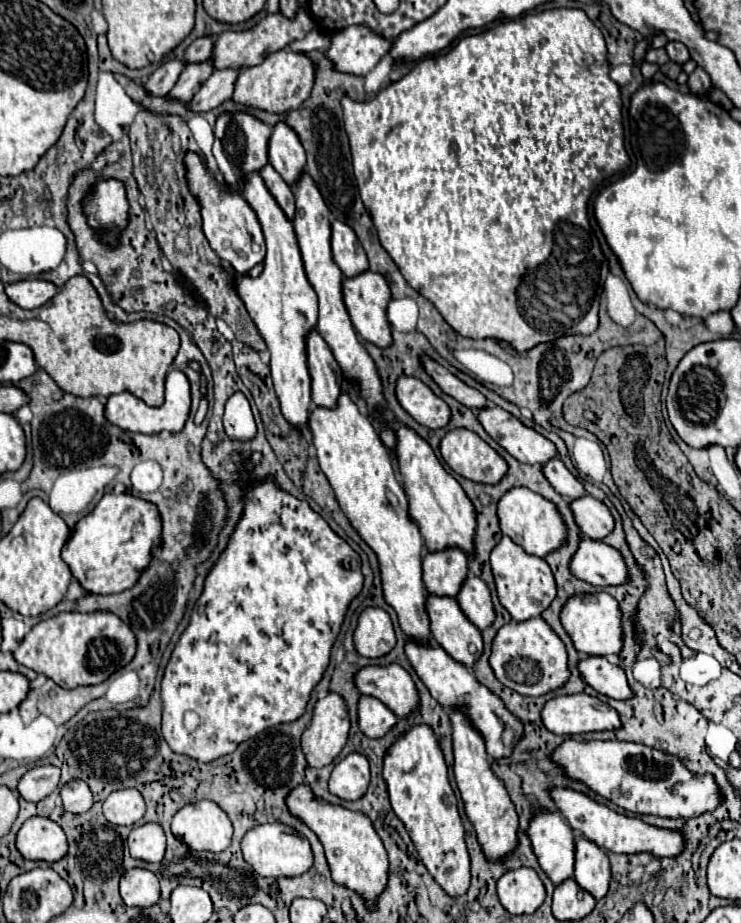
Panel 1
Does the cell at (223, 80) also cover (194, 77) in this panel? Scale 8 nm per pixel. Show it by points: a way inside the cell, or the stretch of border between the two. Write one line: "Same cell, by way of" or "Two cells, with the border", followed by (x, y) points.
Two cells, with the border (187, 104), (194, 98), (194, 95), (204, 84), (204, 81), (215, 70)

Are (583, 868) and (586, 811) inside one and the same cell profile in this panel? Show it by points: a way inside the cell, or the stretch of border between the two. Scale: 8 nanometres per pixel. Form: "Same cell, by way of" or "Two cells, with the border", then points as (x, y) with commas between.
Two cells, with the border (576, 835), (584, 836), (585, 838), (590, 839), (590, 841), (596, 843), (596, 845), (598, 845), (600, 849), (603, 849), (605, 852), (607, 852)

